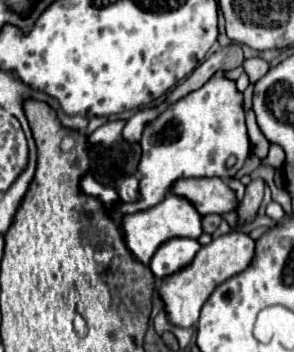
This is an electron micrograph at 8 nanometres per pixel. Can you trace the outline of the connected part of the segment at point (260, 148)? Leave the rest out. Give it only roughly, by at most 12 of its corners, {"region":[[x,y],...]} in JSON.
{"region":[[247,112],[251,150],[259,158],[267,156],[269,140],[261,134],[255,112]]}

